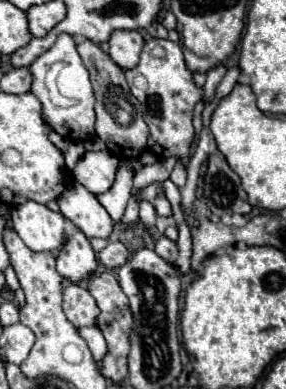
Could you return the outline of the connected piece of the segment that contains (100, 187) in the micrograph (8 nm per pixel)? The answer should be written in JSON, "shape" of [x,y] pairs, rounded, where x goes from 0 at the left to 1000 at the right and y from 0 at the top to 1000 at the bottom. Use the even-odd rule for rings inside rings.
{"shape":[[[367,383],[367,388],[304,388],[269,414],[255,450],[318,496],[353,501],[395,476],[402,440],[409,440],[409,409]]]}

